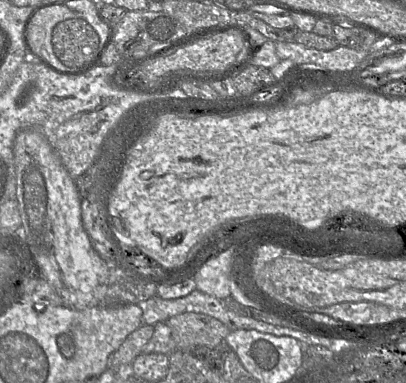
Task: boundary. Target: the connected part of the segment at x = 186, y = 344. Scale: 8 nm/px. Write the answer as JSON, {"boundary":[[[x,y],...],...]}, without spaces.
{"boundary":[[[186,312],[169,318],[165,323],[171,328],[176,350],[192,350],[200,346],[218,347],[231,330],[221,321],[205,314]]]}

